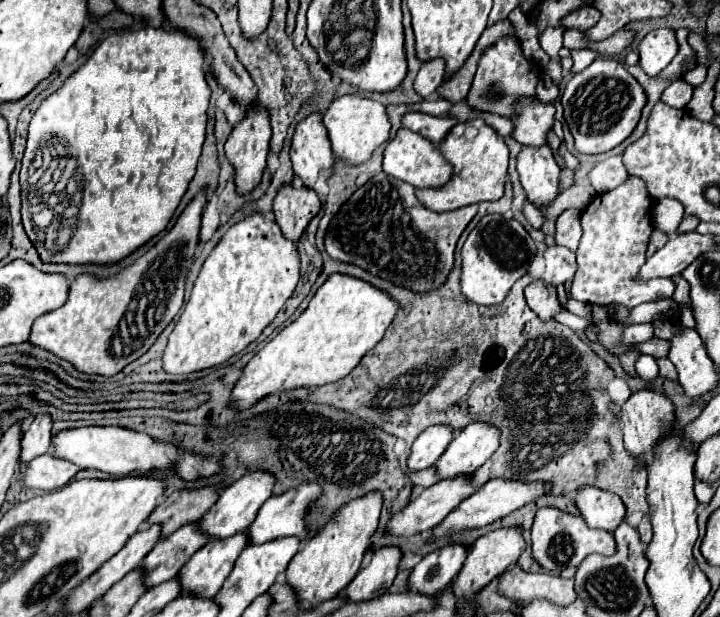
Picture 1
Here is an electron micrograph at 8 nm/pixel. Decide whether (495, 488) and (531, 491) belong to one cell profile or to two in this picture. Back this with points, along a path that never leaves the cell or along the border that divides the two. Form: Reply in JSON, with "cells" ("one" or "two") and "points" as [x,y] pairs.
{"cells":"one","points":[[513,494]]}

